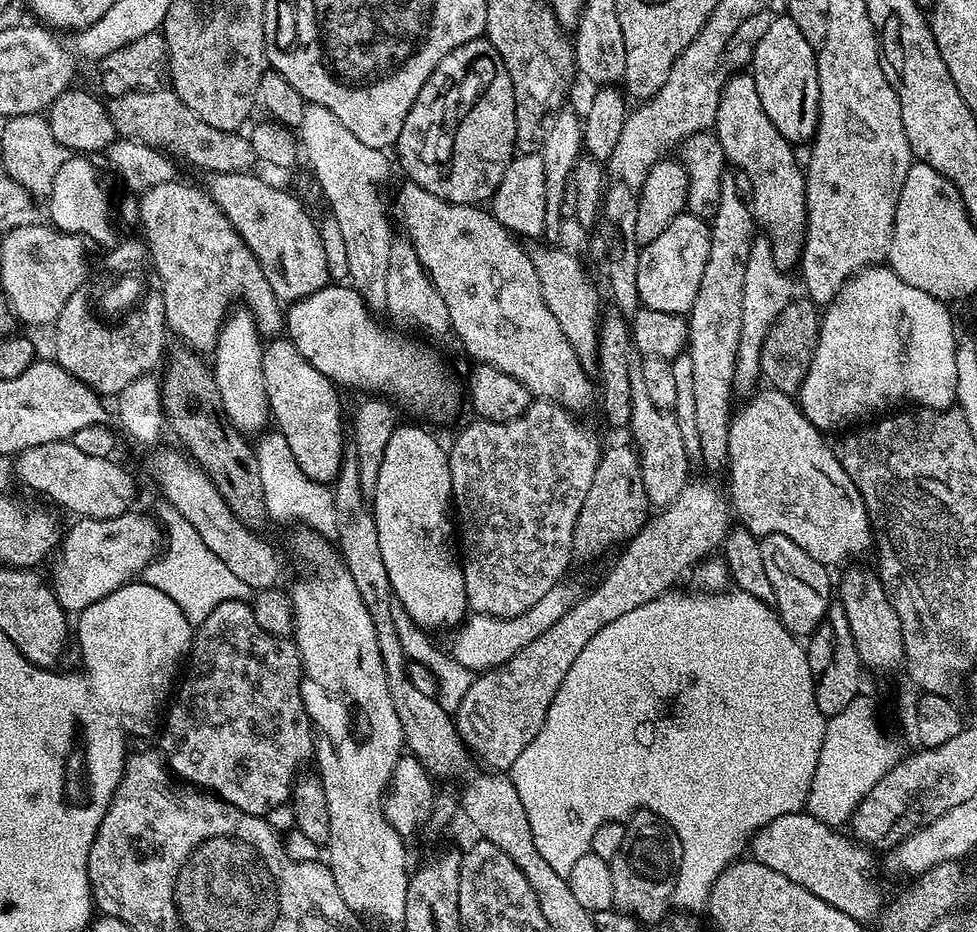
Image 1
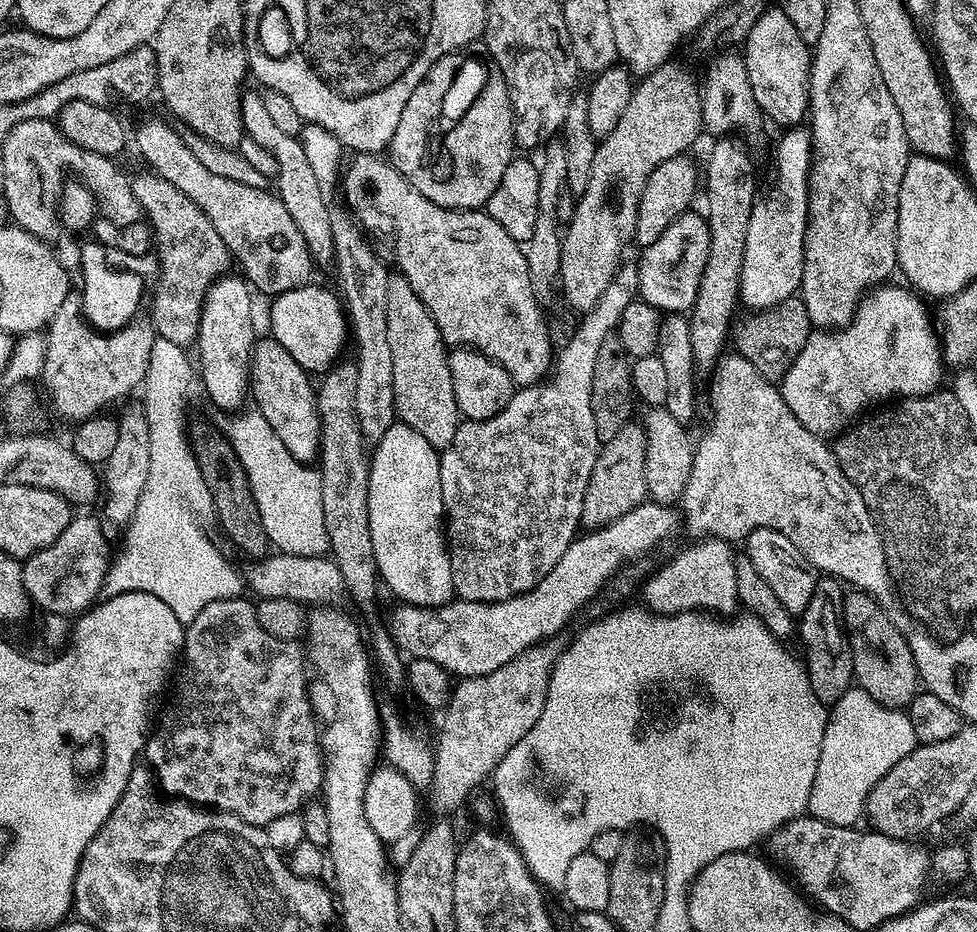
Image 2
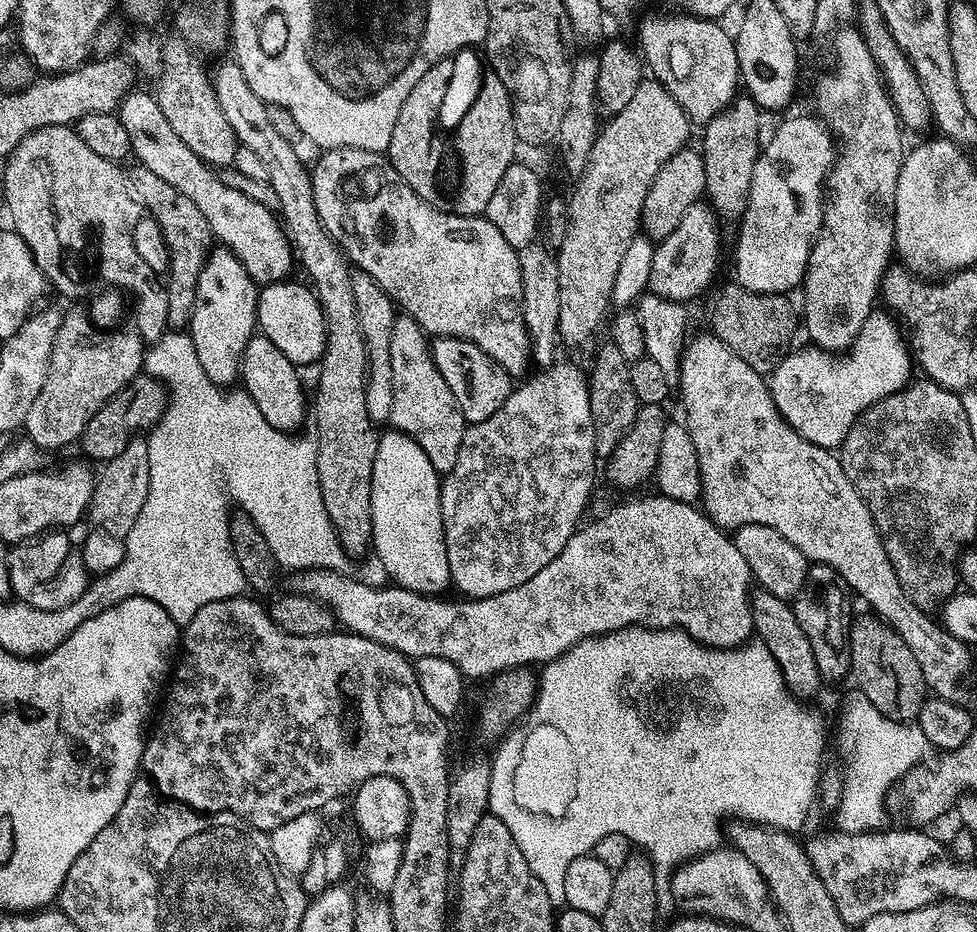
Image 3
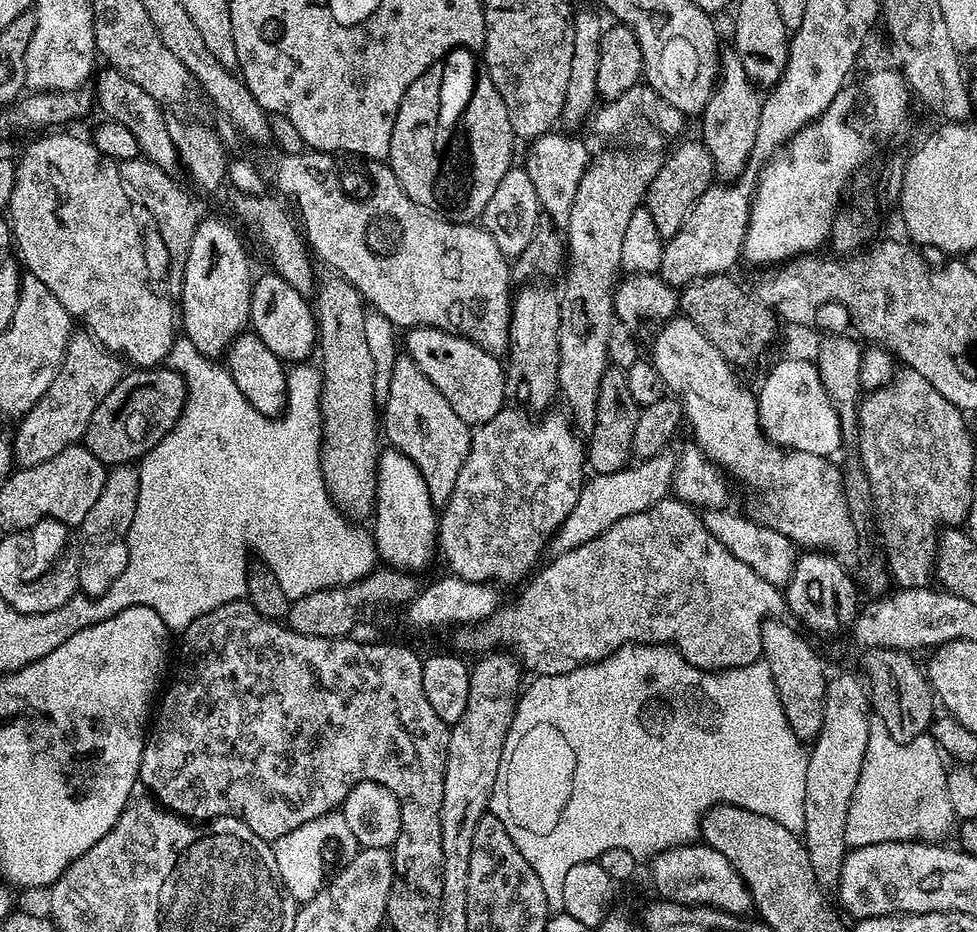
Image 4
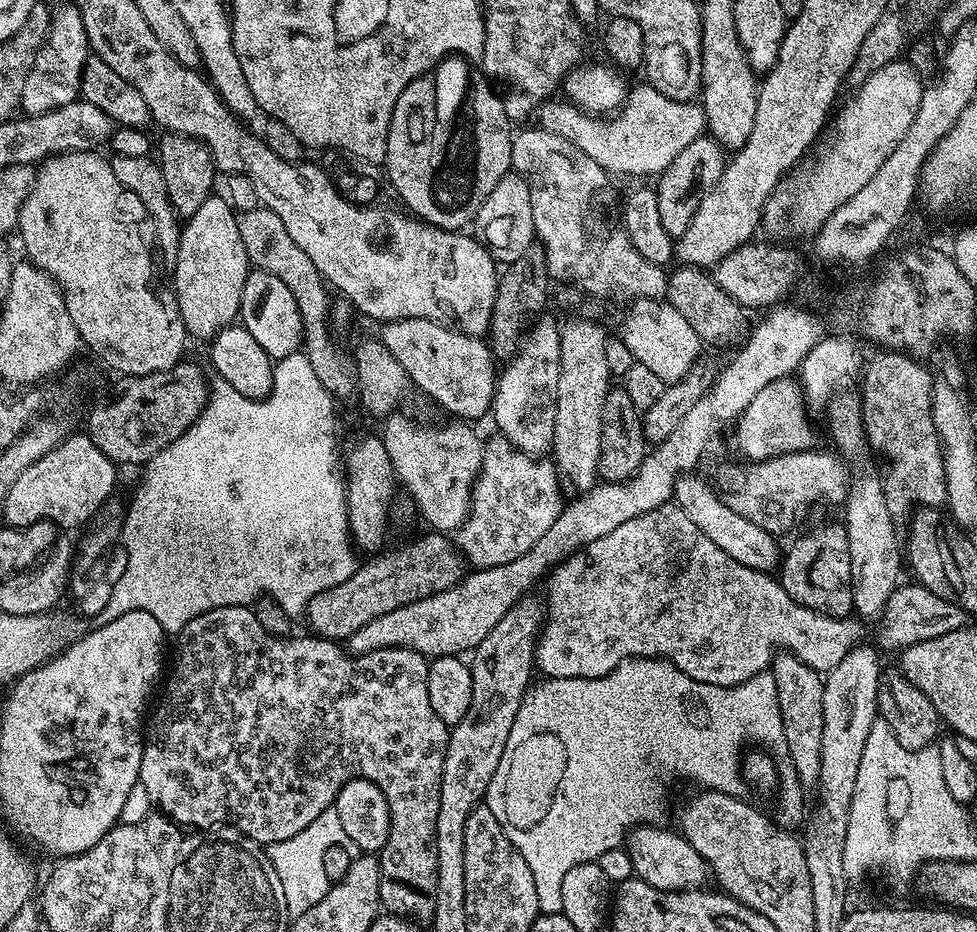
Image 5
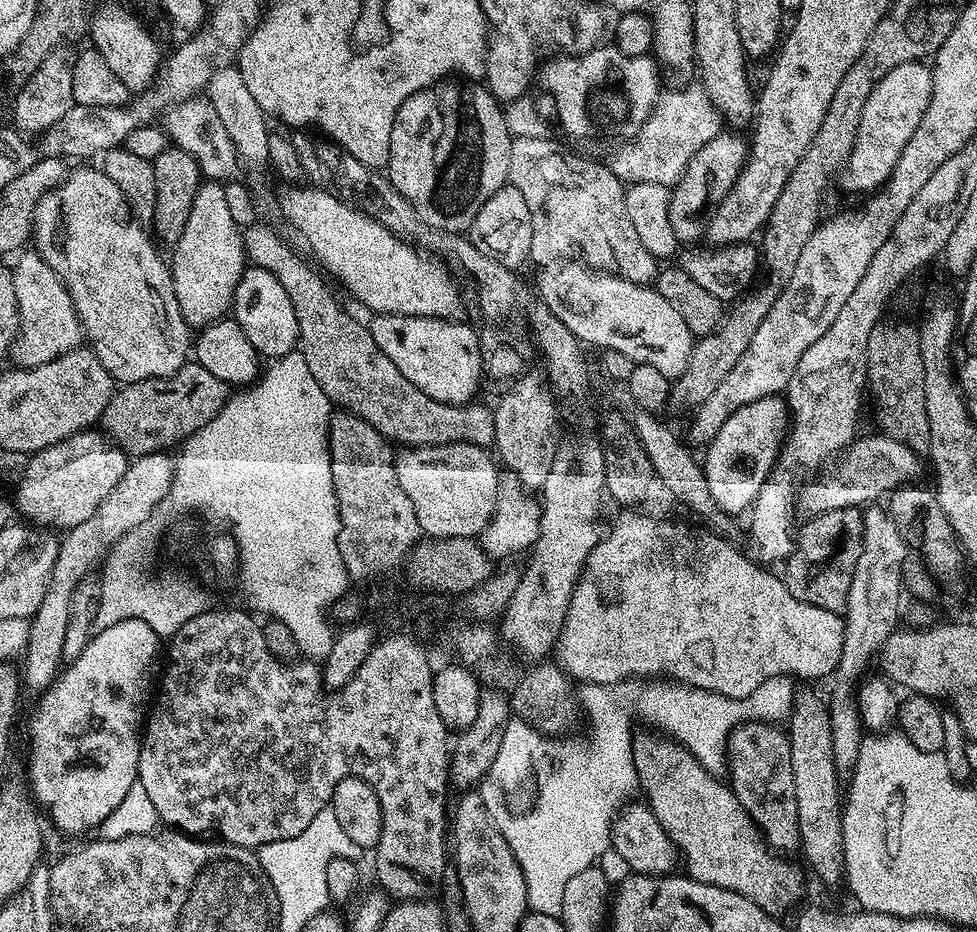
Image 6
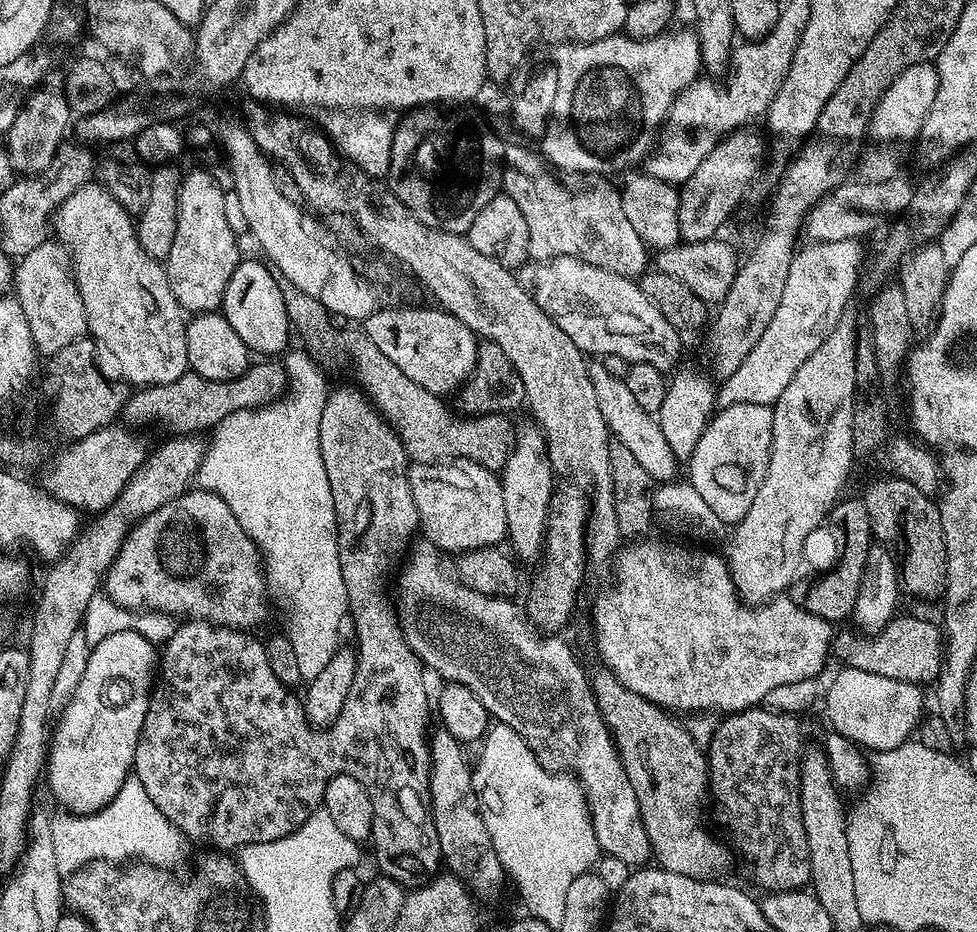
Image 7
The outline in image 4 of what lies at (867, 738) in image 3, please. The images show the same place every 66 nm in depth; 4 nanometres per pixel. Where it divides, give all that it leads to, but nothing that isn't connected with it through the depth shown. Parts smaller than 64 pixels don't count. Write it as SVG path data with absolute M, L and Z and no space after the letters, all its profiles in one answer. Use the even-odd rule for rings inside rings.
M883 726L869 727L864 761L846 814L845 845L877 844L887 840L932 842L943 837L940 835L944 832L944 824L953 823L953 820L950 798L946 794L946 760L931 735L925 734L899 744Z

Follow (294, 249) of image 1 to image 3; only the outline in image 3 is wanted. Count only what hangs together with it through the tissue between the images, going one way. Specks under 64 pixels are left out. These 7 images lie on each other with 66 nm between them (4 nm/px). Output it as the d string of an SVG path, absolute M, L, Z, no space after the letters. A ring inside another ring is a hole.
M151 91L126 93L120 101L118 115L122 126L126 126L126 134L130 134L135 163L146 166L150 174L158 174L162 182L174 186L178 194L186 194L186 198L198 206L202 218L206 218L209 233L215 239L217 236L220 239L217 241L236 255L253 282L258 286L279 284L291 277L288 275L292 272L292 264L294 268L294 249L277 213L239 190L224 186L219 175L201 162L194 150L178 138L178 134L174 134L166 114L162 114L162 106L158 106Z

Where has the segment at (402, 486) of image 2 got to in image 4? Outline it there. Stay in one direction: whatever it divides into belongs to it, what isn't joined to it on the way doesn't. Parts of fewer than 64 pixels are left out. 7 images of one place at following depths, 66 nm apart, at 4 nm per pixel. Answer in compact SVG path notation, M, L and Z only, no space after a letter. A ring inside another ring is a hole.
M395 450L381 451L376 462L376 506L374 509L374 521L376 520L376 555L387 567L394 568L402 572L420 574L420 571L427 566L438 552L438 510L432 503L430 492L426 490L426 482L406 458L406 454Z

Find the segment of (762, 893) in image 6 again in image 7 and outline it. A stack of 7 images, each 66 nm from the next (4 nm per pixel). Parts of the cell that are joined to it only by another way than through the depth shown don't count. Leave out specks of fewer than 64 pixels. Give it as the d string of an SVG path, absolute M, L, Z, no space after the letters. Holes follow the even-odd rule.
M600 666L597 672L591 673L592 696L596 700L598 710L606 722L620 761L626 770L626 778L630 778L630 786L634 786L634 794L638 798L638 810L644 823L646 834L650 838L653 857L659 867L670 870L674 874L686 874L695 880L710 880L719 877L719 872L728 864L730 848L723 839L719 840L712 832L707 832L700 825L700 803L709 791L708 758L705 749L694 742L687 727L675 720L677 717L661 705L651 704L646 698L634 694L610 669Z

